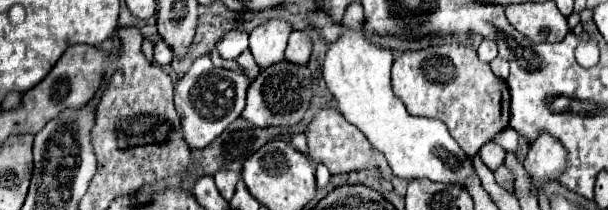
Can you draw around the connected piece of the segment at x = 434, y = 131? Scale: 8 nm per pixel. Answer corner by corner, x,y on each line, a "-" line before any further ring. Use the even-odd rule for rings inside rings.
342,26
338,40
328,44
322,76
338,104
338,110
370,140
378,152
386,156
398,178
428,178
432,182
460,184
466,188
466,180
476,176
472,160
466,158
458,142
454,142
444,122
410,116
404,104
394,98
390,88
392,60
392,50
368,42
362,28

